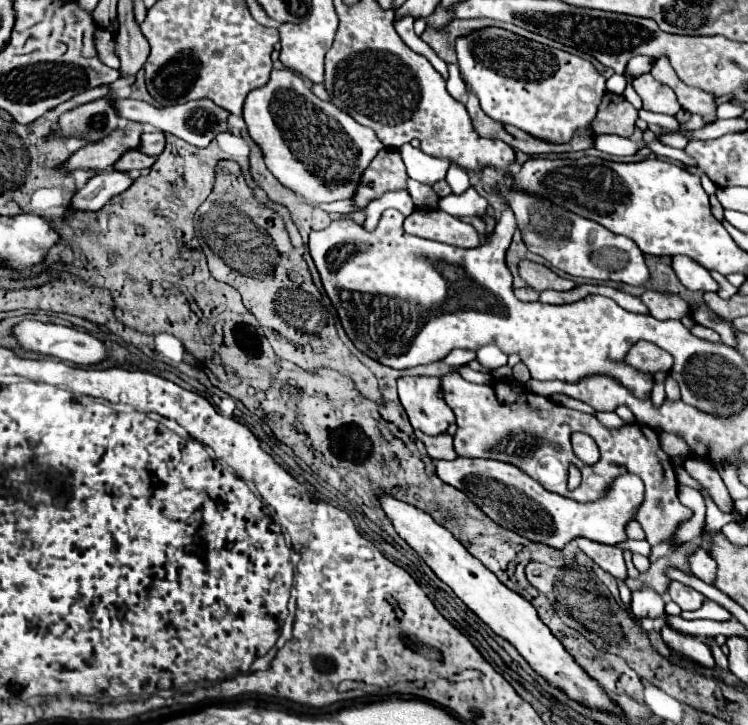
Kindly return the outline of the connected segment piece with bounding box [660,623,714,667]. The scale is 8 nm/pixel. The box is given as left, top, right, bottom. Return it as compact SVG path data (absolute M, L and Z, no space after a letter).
M668 623L662 627L662 637L664 641L680 655L684 657L690 657L694 661L698 661L700 665L704 667L712 667L714 665L714 659L712 659L712 651L710 647L706 645L706 641L702 637L694 637L694 635L688 635L688 633L682 633L674 627L670 627Z

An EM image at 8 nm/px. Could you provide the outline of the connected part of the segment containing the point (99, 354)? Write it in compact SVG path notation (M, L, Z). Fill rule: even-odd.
M22 321L20 325L14 327L14 335L24 349L42 357L56 357L60 361L70 361L76 365L98 365L106 359L104 343L94 335L86 331L78 331L74 327L62 327L62 325L40 323L40 321Z

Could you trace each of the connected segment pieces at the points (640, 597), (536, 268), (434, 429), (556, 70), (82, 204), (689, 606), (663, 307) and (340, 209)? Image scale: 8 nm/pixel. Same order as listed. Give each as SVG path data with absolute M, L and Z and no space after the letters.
M640 587L632 591L630 609L636 617L650 617L656 619L664 615L664 599L652 587Z
M522 261L520 263L520 277L528 283L528 287L532 287L536 291L544 291L544 289L570 291L570 289L576 287L574 281L564 279L564 277L556 275L554 271L550 271L548 267L532 263L532 261Z
M400 377L398 395L402 407L408 413L408 419L414 429L424 431L426 435L438 435L454 423L454 413L438 397L440 379L438 377Z
M488 27L468 37L460 37L456 41L456 55L466 87L476 93L488 117L516 125L518 129L550 143L566 143L572 139L574 131L586 129L594 119L596 109L606 93L606 79L594 69L590 61L560 49L552 49L546 45L542 47L536 41L526 41L520 35L498 27Z
M116 169L100 171L96 177L92 177L88 181L88 185L84 189L80 189L74 195L70 213L72 211L98 211L100 207L104 207L104 203L108 199L124 193L132 183L134 183L134 179L128 173L122 173Z
M672 581L672 583L670 583L668 593L670 593L672 601L680 605L682 611L696 611L696 609L702 607L702 603L704 603L704 599L706 599L706 597L704 597L702 593L698 593L696 589L686 587L686 585L678 583L678 581Z
M646 291L642 301L648 305L650 315L656 319L682 319L690 311L690 305L674 293Z
M336 201L336 203L326 203L326 205L320 205L322 211L328 211L328 213L352 213L352 211L358 211L358 207L354 207L352 201Z

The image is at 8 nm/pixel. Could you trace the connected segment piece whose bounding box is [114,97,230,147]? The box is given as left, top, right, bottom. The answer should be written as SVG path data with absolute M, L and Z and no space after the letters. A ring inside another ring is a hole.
M116 97L114 99L114 107L118 111L118 115L122 119L130 119L130 121L140 121L140 123L150 123L154 125L156 129L164 131L164 133L170 133L170 135L176 135L180 139L184 139L186 143L192 143L196 147L208 147L210 141L218 135L218 133L224 133L228 131L228 111L218 107L214 101L210 99L196 99L196 101L190 101L190 103L182 103L182 105L174 105L174 107L154 107L154 105L148 105L144 101L136 101L136 99L120 99Z

